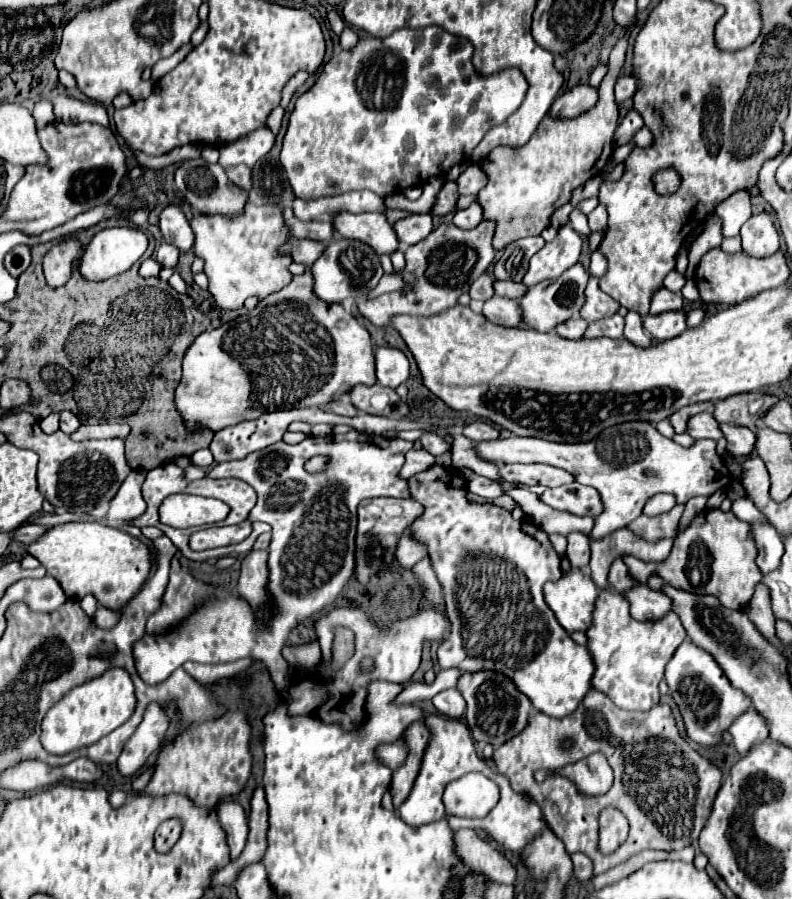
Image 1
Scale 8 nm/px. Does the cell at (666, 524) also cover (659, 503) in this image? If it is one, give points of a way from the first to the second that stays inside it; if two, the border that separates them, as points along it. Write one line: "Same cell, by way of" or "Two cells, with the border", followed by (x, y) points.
Two cells, with the border (642, 513), (650, 517), (657, 516), (657, 514), (669, 512), (678, 503)

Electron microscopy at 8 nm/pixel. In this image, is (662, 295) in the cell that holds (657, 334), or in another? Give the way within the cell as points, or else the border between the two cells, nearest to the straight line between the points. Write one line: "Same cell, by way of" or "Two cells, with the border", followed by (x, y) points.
Two cells, with the border (650, 313), (657, 315), (662, 313), (669, 313), (672, 311), (681, 311), (683, 309)

